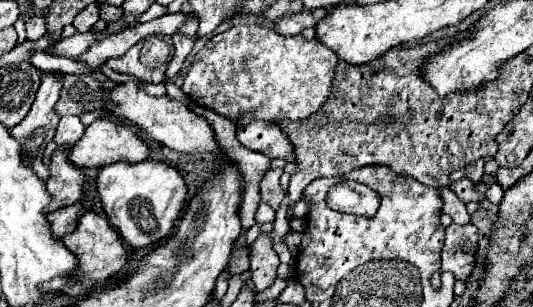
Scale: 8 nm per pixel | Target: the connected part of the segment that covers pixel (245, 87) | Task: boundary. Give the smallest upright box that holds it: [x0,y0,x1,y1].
[181,23,337,125]

